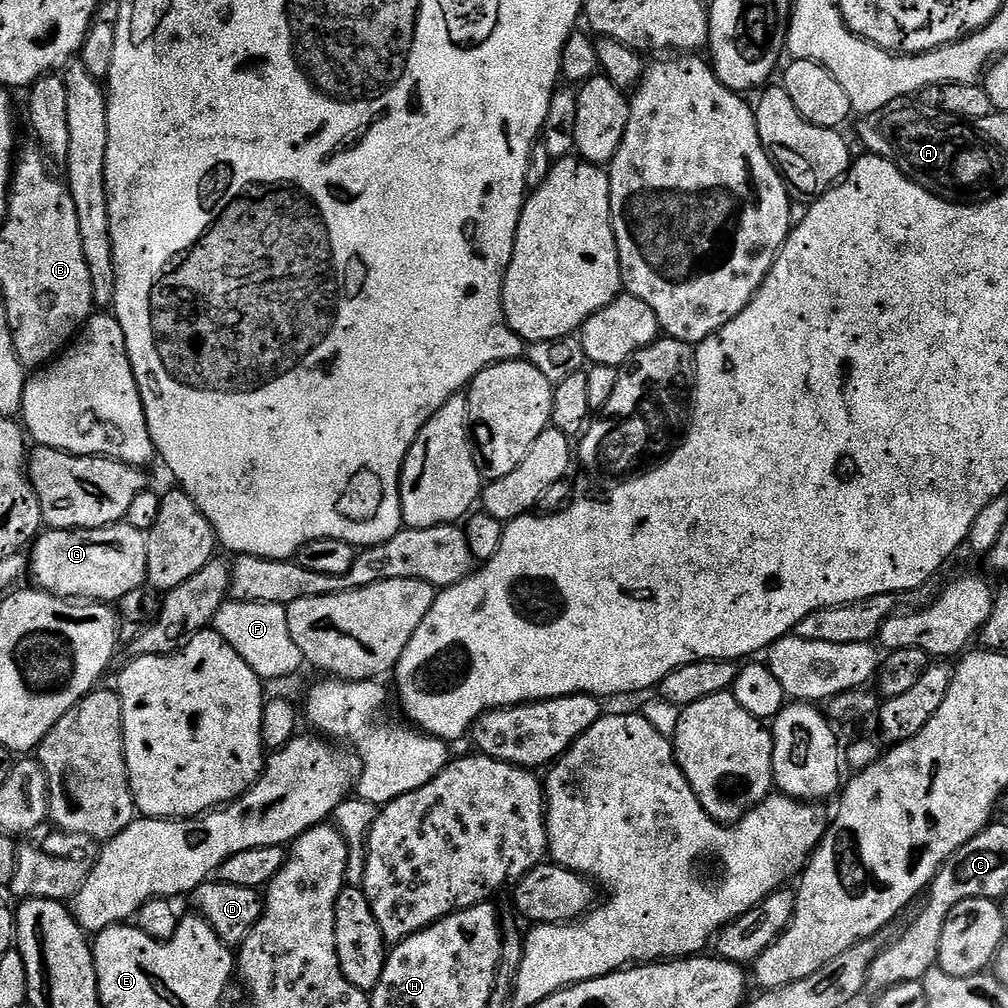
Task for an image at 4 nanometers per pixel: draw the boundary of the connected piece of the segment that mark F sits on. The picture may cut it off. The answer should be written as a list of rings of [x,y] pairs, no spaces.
[[[226,602],[218,610],[214,621],[214,631],[230,646],[234,646],[234,654],[258,674],[261,681],[284,680],[292,676],[306,661],[302,650],[290,638],[288,625],[288,609],[283,604],[259,604],[258,602]]]

